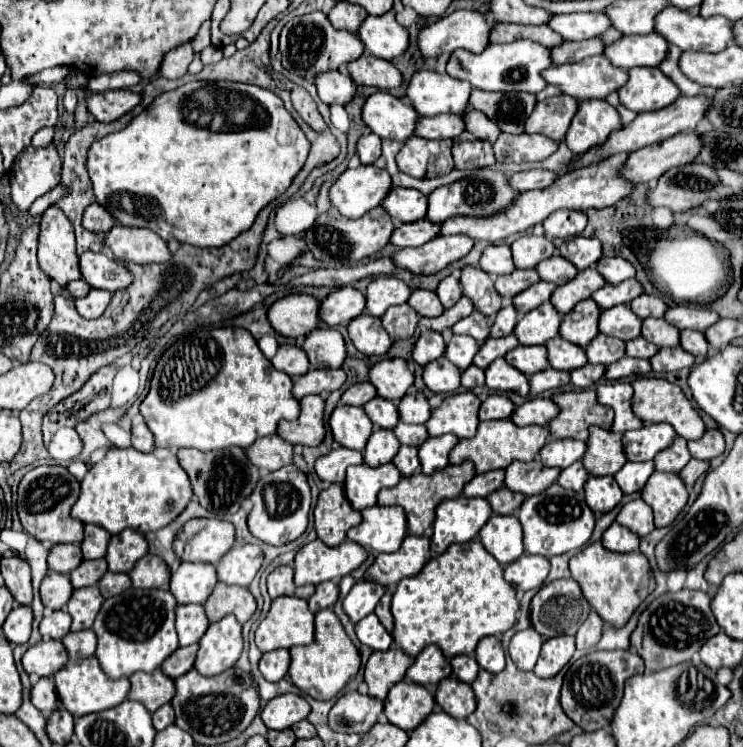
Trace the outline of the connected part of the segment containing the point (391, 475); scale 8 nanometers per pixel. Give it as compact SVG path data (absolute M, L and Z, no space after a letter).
M367 464L349 466L345 478L345 494L355 510L369 508L377 504L377 494L381 488L391 488L401 480L401 472L393 464L371 468Z

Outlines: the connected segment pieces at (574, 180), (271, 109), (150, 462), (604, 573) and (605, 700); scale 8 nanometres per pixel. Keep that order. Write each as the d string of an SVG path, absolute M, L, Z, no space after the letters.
M627 154L625 156L611 156L609 160L603 160L601 164L557 176L557 180L551 186L547 186L543 190L521 192L519 196L513 198L513 202L509 206L505 206L503 210L499 210L495 214L479 216L479 218L475 218L475 216L453 216L453 218L449 218L441 224L439 234L441 236L445 236L445 234L465 234L465 236L471 236L475 240L499 242L499 240L503 240L511 234L529 230L531 226L543 222L551 212L561 210L561 208L565 208L565 210L583 210L583 212L589 210L589 208L607 208L607 206L615 204L617 200L625 198L633 188L633 184L627 184L617 174L621 164L625 162L625 158L627 158Z
M195 80L195 82L187 82L179 88L175 88L171 92L159 94L149 104L149 108L143 114L135 116L125 128L107 134L101 140L95 140L89 148L89 154L87 154L87 172L89 172L89 178L93 182L93 192L95 192L97 204L101 204L119 224L135 226L135 228L149 228L149 230L157 232L163 240L175 238L179 242L187 242L187 244L205 248L205 246L227 244L233 236L247 230L253 224L253 220L257 218L259 210L263 206L267 206L271 200L275 200L277 196L281 196L289 188L291 180L301 170L307 154L309 154L309 142L307 142L303 130L291 118L291 114L285 110L281 98L277 94L273 94L271 90L263 90L259 86L241 84L241 82L203 82L203 80Z
M109 448L105 458L89 468L81 482L81 494L71 508L71 516L97 524L109 534L125 528L139 530L141 534L167 526L191 498L191 484L185 470L177 464L169 448L155 448L153 452L137 452L135 448Z
M601 540L581 548L575 556L571 556L569 568L571 568L571 576L579 582L591 608L605 622L613 626L623 626L629 620L629 616L633 614L633 610L655 588L655 580L653 580L649 562L641 552L629 552L629 554L611 552L601 544Z
M611 650L611 652L591 652L567 666L561 688L561 706L563 712L579 724L583 730L609 728L609 722L623 698L623 684L629 676L643 674L643 660L637 652L629 650Z

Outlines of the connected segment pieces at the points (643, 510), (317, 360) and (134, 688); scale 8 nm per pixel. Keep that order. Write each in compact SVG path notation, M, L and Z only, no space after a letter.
M641 498L631 500L631 502L623 504L621 512L617 514L617 522L623 526L629 526L629 530L637 532L639 536L645 536L655 528L653 508L647 502L643 502Z
M315 328L307 334L301 348L311 362L311 368L341 368L345 360L343 336L333 328Z
M159 668L157 672L137 672L131 678L129 700L141 702L149 712L155 712L159 706L169 702L175 694L173 680L165 676Z

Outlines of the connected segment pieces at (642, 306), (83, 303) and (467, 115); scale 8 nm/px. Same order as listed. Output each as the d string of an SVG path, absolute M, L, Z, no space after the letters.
M641 294L637 296L637 300L631 302L631 310L639 316L639 318L661 318L667 310L667 304L659 298L659 296L649 296L649 294Z
M91 288L87 296L75 300L75 306L83 318L91 320L91 318L99 318L105 312L105 308L109 306L109 302L111 302L111 292Z
M467 110L463 112L463 122L465 122L465 130L471 132L473 136L477 138L483 138L483 140L489 140L491 144L497 140L499 136L499 128L497 124L493 124L493 120L485 118L485 114L481 114L479 110Z

